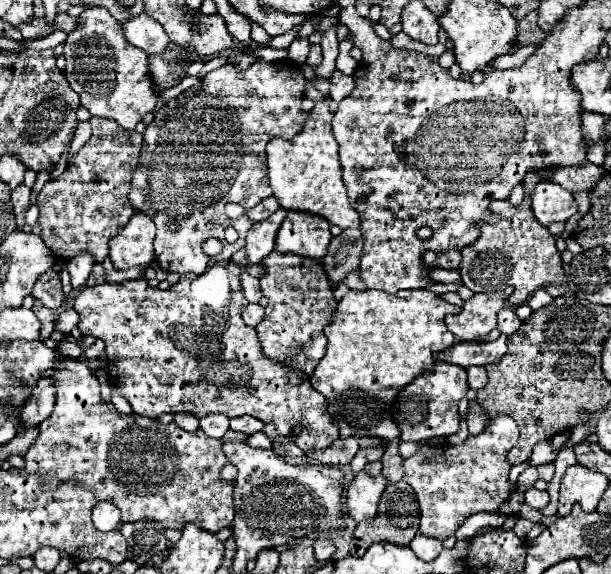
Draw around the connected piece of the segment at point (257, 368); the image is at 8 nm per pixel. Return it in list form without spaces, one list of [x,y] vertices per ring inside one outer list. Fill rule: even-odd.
[[[225,261],[225,265],[215,263],[213,267],[207,267],[203,275],[195,275],[195,273],[181,275],[179,283],[171,285],[167,291],[159,291],[159,289],[149,287],[145,277],[135,279],[135,281],[123,281],[123,283],[119,283],[119,285],[117,285],[117,283],[101,283],[101,285],[95,285],[95,287],[85,287],[85,289],[75,297],[75,305],[73,305],[75,311],[81,315],[81,321],[79,321],[77,327],[81,329],[83,335],[93,335],[93,337],[99,337],[99,339],[105,341],[105,345],[107,345],[107,349],[105,349],[105,351],[107,351],[107,371],[109,371],[109,375],[111,375],[111,381],[113,381],[113,385],[117,387],[119,395],[123,395],[123,397],[131,403],[131,407],[133,407],[133,411],[135,411],[137,415],[147,415],[147,417],[151,417],[151,419],[157,419],[157,417],[161,417],[163,413],[173,413],[173,415],[175,415],[175,413],[191,413],[191,415],[195,415],[195,417],[201,419],[203,415],[209,415],[209,413],[223,413],[223,415],[227,415],[227,417],[231,419],[231,417],[241,417],[241,415],[247,413],[247,415],[251,415],[251,417],[261,419],[263,423],[273,423],[273,425],[277,425],[279,435],[291,439],[291,441],[293,441],[299,449],[303,449],[303,451],[323,449],[325,443],[327,443],[327,447],[329,447],[335,439],[339,439],[339,425],[337,425],[337,421],[333,419],[333,415],[327,411],[327,399],[309,385],[309,379],[307,379],[301,371],[295,371],[295,369],[291,369],[291,367],[287,367],[287,365],[283,365],[283,363],[279,363],[279,361],[273,361],[273,359],[265,357],[265,355],[261,353],[261,347],[259,347],[257,331],[255,331],[253,327],[247,327],[245,321],[241,319],[241,311],[243,311],[243,307],[247,305],[247,299],[243,297],[241,287],[239,287],[239,273],[241,273],[241,271],[243,271],[243,269],[241,269],[239,265],[235,265],[233,261]],[[295,425],[301,425],[301,431],[293,435]]]

